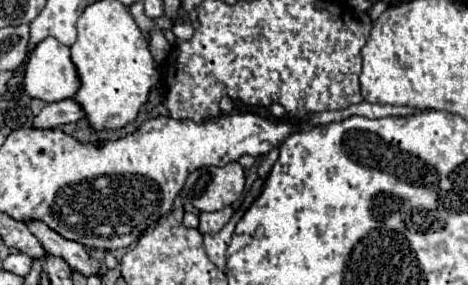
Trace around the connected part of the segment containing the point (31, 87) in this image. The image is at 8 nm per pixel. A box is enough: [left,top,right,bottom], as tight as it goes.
[24,38,80,102]

